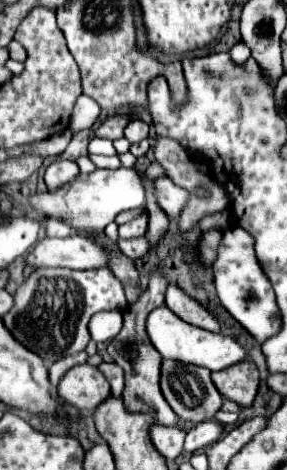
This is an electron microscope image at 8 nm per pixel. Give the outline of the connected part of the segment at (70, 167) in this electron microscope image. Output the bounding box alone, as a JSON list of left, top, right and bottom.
[45,160,79,188]

